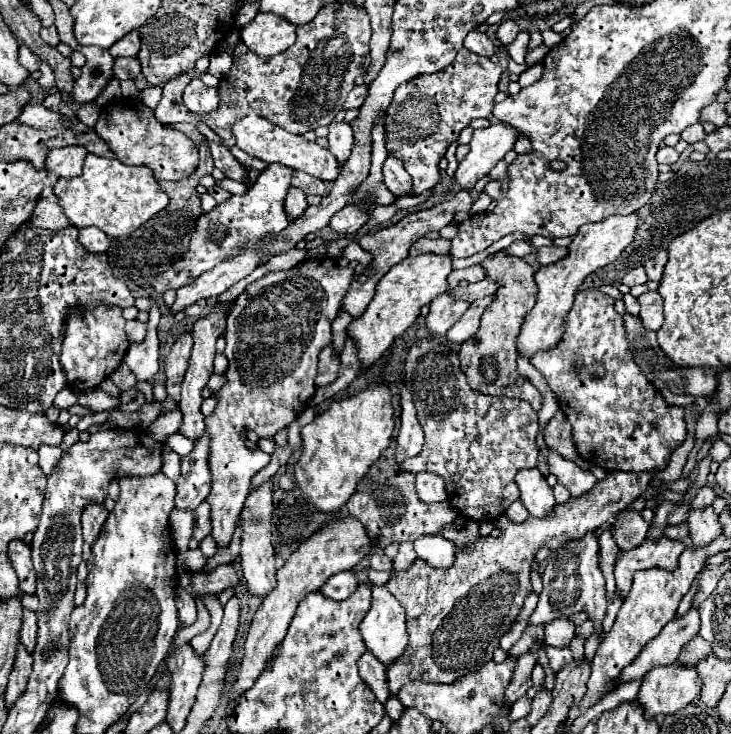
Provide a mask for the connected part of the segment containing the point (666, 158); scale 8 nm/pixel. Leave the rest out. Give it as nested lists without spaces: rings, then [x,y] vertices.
[[[662,146],[660,150],[658,150],[658,154],[656,154],[656,160],[658,160],[658,164],[674,164],[676,160],[678,160],[678,152],[674,150],[674,148],[668,148],[668,146]]]

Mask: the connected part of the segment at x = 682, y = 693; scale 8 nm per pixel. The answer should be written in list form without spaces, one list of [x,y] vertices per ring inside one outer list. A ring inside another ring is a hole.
[[[674,662],[670,666],[656,666],[644,674],[638,700],[642,702],[646,716],[656,718],[684,708],[694,702],[698,694],[700,678],[696,668]]]

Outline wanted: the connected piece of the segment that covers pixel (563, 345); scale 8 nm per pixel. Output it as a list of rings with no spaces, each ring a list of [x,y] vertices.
[[[598,290],[578,292],[574,298],[574,306],[566,316],[566,330],[562,342],[558,342],[554,350],[540,350],[538,354],[534,354],[530,358],[530,364],[540,370],[540,374],[546,378],[548,386],[556,394],[560,410],[572,424],[574,444],[586,462],[598,464],[604,470],[664,470],[670,452],[686,438],[686,424],[682,420],[680,408],[666,404],[660,392],[640,372],[624,338],[622,316],[614,310],[612,304],[614,298]]]

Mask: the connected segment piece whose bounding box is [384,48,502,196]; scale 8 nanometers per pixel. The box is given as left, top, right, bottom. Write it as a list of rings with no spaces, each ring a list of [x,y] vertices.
[[[466,48],[458,50],[456,60],[446,70],[434,74],[422,74],[396,88],[394,98],[386,112],[386,144],[390,152],[398,152],[398,158],[406,164],[412,176],[412,192],[418,196],[436,186],[440,180],[438,162],[444,156],[450,142],[458,138],[462,128],[474,118],[490,118],[494,108],[494,96],[498,92],[502,68],[490,58],[482,58]]]

